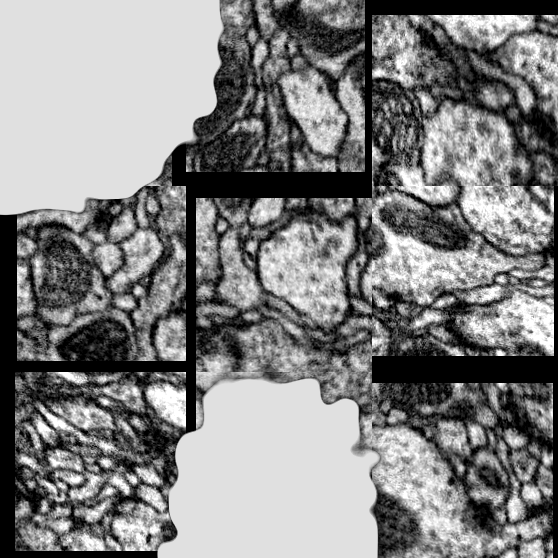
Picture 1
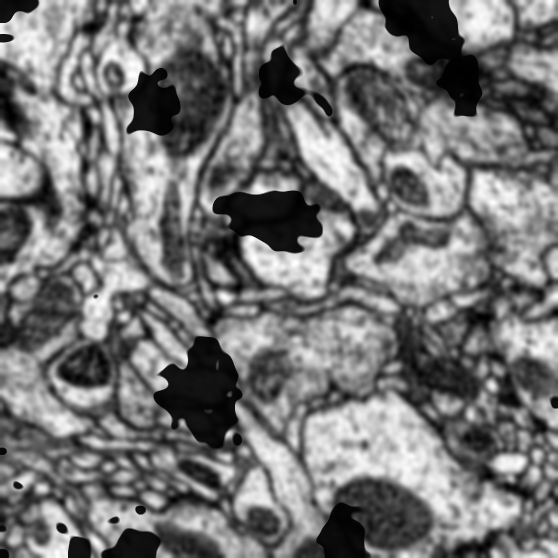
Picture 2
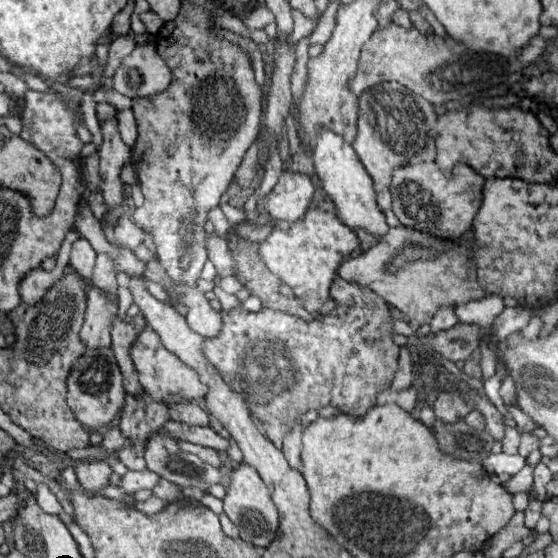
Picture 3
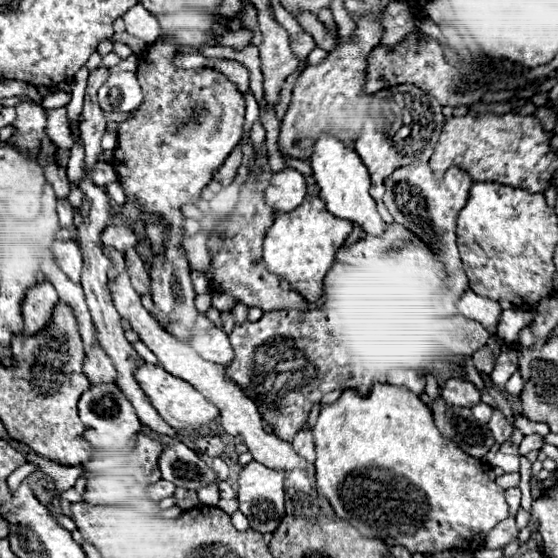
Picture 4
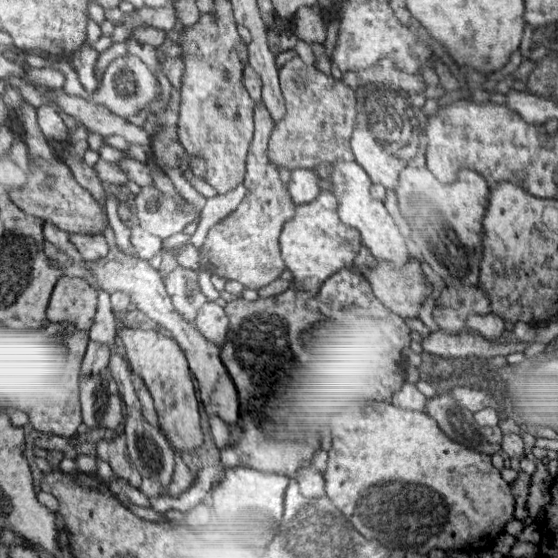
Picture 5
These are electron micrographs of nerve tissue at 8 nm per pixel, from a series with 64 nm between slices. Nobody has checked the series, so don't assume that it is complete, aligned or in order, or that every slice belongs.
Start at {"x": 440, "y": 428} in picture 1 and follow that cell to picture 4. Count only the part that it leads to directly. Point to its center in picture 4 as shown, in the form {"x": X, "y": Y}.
{"x": 458, "y": 393}

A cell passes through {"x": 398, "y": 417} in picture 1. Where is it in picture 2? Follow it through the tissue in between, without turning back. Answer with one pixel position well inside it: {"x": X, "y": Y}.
{"x": 401, "y": 385}

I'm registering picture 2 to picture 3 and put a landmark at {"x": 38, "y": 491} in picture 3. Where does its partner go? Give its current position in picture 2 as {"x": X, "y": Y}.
{"x": 33, "y": 472}

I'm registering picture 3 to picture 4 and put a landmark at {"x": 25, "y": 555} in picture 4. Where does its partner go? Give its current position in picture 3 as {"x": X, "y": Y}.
{"x": 18, "y": 539}

